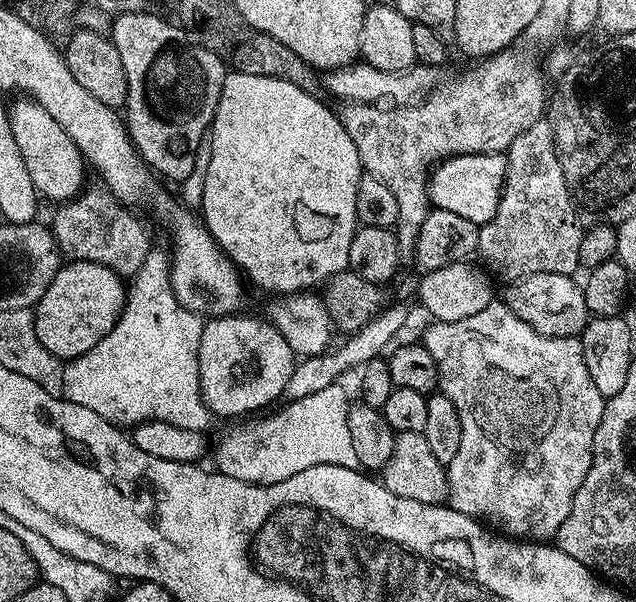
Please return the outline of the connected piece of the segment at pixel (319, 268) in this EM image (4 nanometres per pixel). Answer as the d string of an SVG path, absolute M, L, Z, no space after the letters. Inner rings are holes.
M237 70L227 71L224 86L220 90L220 102L216 106L214 122L210 125L209 134L212 140L212 158L205 175L204 196L200 207L200 219L206 225L212 238L225 252L227 258L247 281L250 280L262 292L270 294L293 294L314 290L325 285L337 272L349 269L348 250L352 246L354 233L358 231L358 215L356 214L356 186L364 175L360 162L360 154L356 154L356 145L348 138L348 130L344 130L339 113L334 112L326 104L317 100L314 92L305 92L287 80L278 80L275 76L248 74Z

